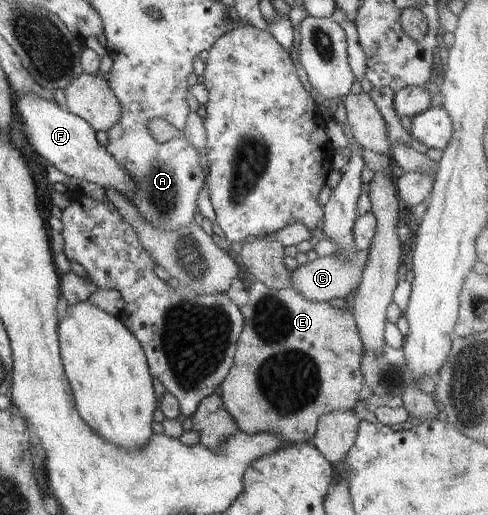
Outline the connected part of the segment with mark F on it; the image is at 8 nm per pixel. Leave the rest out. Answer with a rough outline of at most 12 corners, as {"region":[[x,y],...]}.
{"region":[[22,94],[33,150],[66,174],[131,198],[136,187],[82,118]]}

